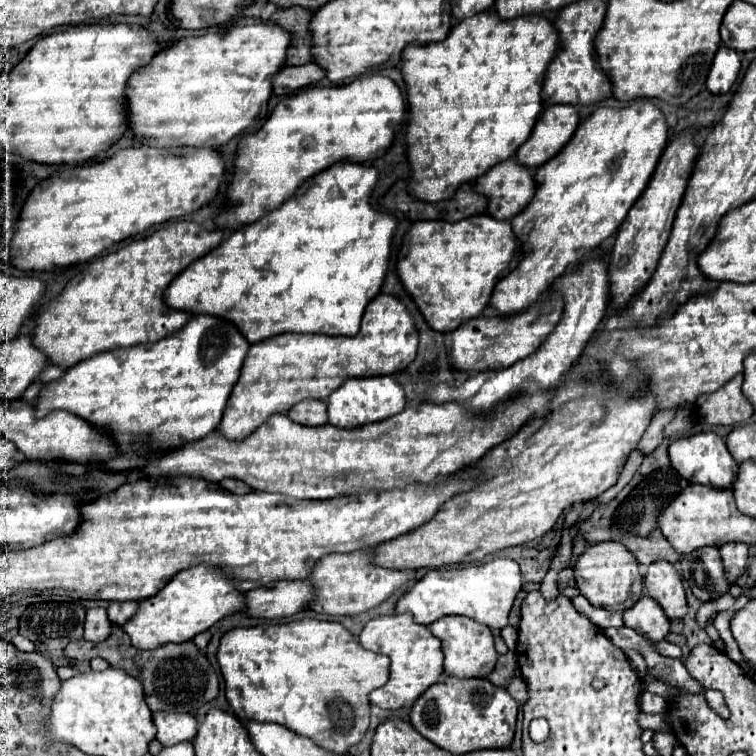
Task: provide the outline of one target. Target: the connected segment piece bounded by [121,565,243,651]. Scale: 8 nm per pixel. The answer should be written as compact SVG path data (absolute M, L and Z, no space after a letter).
M197 565L177 573L157 595L141 601L137 615L129 619L121 629L129 635L133 647L141 647L141 651L161 647L165 643L185 643L195 635L207 631L215 621L241 611L243 593L239 593L225 573L217 567Z

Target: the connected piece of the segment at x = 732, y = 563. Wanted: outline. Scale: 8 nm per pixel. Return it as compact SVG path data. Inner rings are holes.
M727 543L721 547L721 559L725 565L725 575L731 583L747 569L749 559L749 545L747 543Z

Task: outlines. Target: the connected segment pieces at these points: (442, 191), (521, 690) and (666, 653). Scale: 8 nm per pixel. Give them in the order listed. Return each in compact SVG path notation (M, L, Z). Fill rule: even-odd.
M495 13L459 21L441 43L405 47L401 75L409 103L405 143L413 199L449 199L459 185L515 157L543 109L541 83L555 47L557 33L547 19L527 15L503 21Z
M517 677L511 681L511 685L507 687L507 691L511 693L511 697L513 697L515 701L527 703L527 699L529 699L529 695L527 695L527 685L525 685L521 679L517 679Z
M659 641L659 643L653 643L653 647L655 647L655 651L659 653L659 655L663 655L663 657L675 657L675 659L681 659L681 647L677 647L677 645L673 645L673 643L669 643L669 641Z

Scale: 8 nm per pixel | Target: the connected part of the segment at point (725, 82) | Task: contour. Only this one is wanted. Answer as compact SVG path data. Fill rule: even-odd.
M721 45L717 49L711 71L707 75L707 89L715 95L727 93L739 75L739 67L741 67L741 61L739 61L737 51Z

